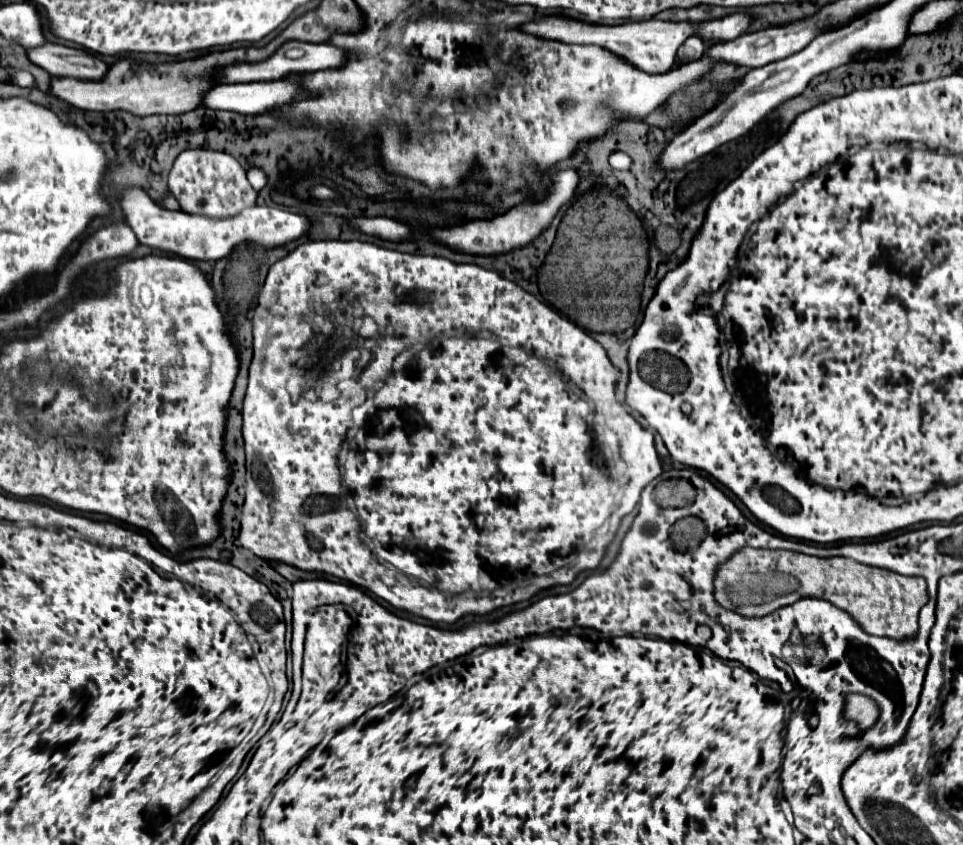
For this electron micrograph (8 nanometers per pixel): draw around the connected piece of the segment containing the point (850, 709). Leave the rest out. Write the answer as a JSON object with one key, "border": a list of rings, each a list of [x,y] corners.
{"border":[[[851,694],[845,710],[847,710],[849,718],[857,720],[863,730],[867,730],[867,726],[873,726],[873,722],[877,720],[877,706],[873,704],[873,700],[869,700],[861,694]]]}

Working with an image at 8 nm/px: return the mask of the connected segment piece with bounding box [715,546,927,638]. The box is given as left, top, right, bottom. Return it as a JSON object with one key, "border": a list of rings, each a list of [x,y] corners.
{"border":[[[749,546],[741,548],[717,570],[717,576],[715,576],[717,602],[723,608],[733,608],[745,616],[765,616],[805,596],[829,600],[835,606],[841,606],[843,610],[849,610],[849,614],[859,618],[857,622],[861,622],[861,628],[865,628],[869,634],[889,636],[889,638],[907,638],[909,634],[917,632],[917,610],[925,604],[925,598],[927,598],[923,578],[901,576],[897,572],[865,566],[849,558],[815,558],[815,556],[805,556],[789,550],[761,550],[761,548],[757,550]]]}

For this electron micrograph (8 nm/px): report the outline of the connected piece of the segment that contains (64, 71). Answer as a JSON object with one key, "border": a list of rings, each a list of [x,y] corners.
{"border":[[[45,44],[37,50],[27,52],[29,60],[41,68],[45,68],[51,76],[57,78],[83,78],[83,80],[101,80],[109,66],[81,48],[67,48],[59,44]]]}

